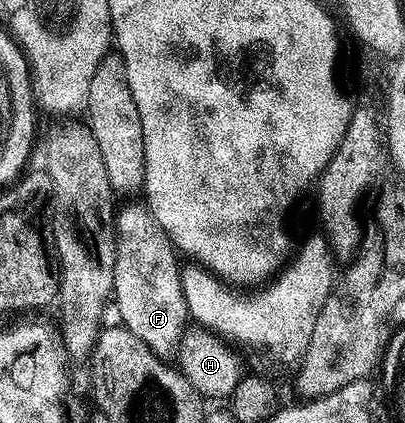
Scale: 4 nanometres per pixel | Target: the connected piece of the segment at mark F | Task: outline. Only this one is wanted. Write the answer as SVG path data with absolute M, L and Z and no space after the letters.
M146 203L127 204L118 209L115 214L115 273L113 282L115 290L113 293L113 304L119 307L119 316L122 327L129 329L145 346L152 348L158 356L170 357L169 354L178 347L179 339L185 331L189 322L187 303L183 297L183 287L181 286L180 257L177 249L167 237L167 232L161 230L157 218L153 218L151 209Z

